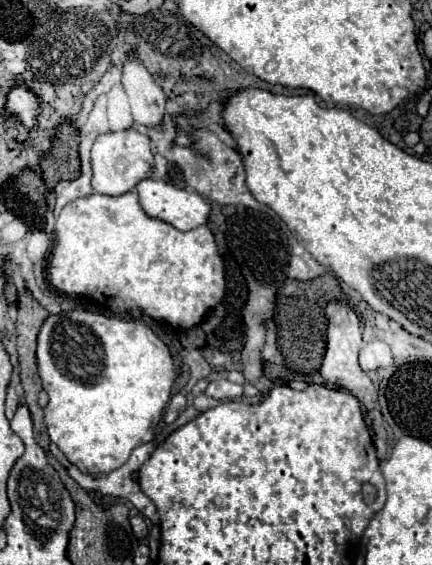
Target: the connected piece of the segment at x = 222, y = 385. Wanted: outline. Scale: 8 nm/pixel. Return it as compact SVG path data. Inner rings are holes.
M214 380L206 388L206 394L216 398L216 400L236 398L236 396L242 396L242 392L244 392L242 384L234 384L234 382L228 382L228 380Z

